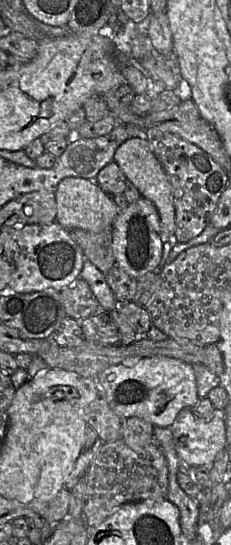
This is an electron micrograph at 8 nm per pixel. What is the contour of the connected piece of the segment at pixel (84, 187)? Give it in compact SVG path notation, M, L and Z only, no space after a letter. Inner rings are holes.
M66 177L56 190L56 222L65 229L80 228L88 232L101 232L110 229L119 210L112 197L105 193L94 180Z

